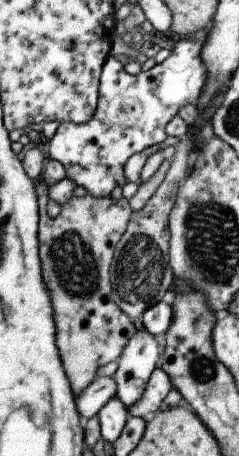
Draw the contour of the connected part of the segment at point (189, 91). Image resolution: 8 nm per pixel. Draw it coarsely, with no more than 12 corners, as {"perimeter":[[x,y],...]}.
{"perimeter":[[207,29],[134,76],[112,55],[90,120],[44,142],[95,199],[197,104]]}

